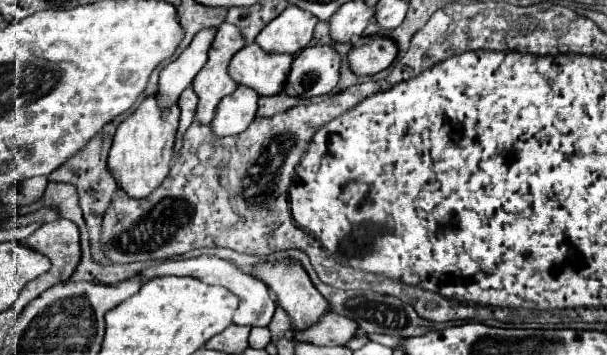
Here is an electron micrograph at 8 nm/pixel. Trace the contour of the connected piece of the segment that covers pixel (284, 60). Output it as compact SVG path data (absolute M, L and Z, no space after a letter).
M252 43L232 57L228 73L238 85L246 85L258 95L276 95L284 89L292 59L284 53L266 53Z

